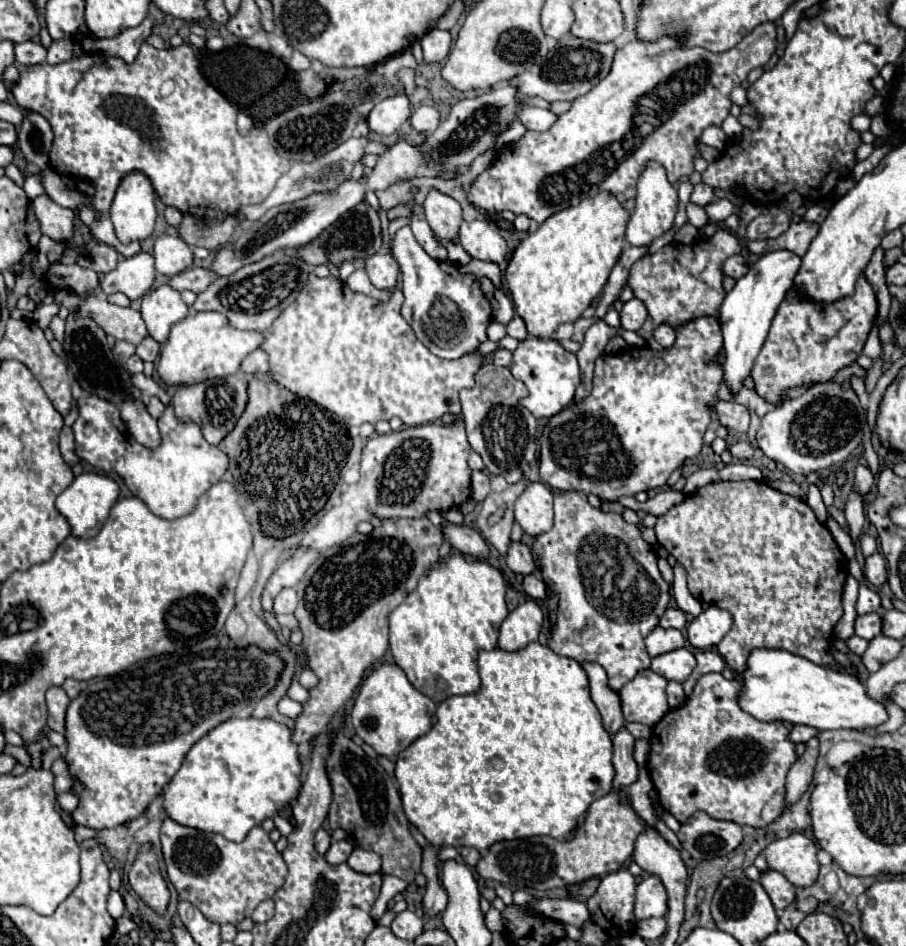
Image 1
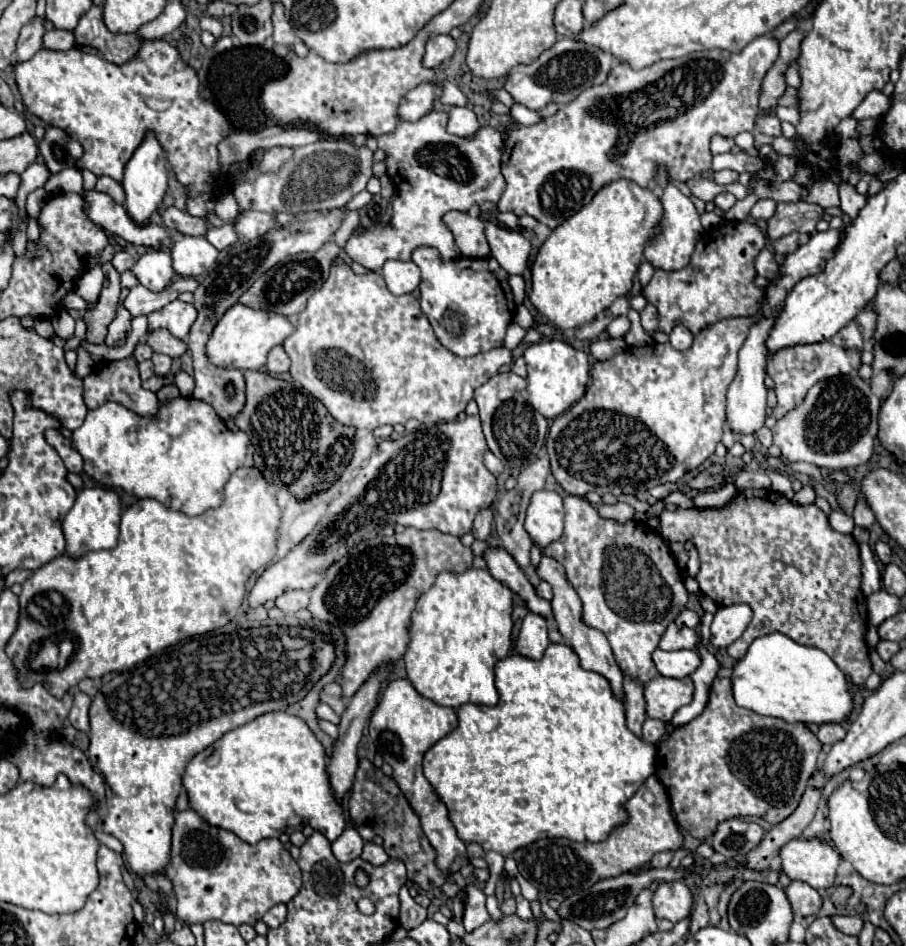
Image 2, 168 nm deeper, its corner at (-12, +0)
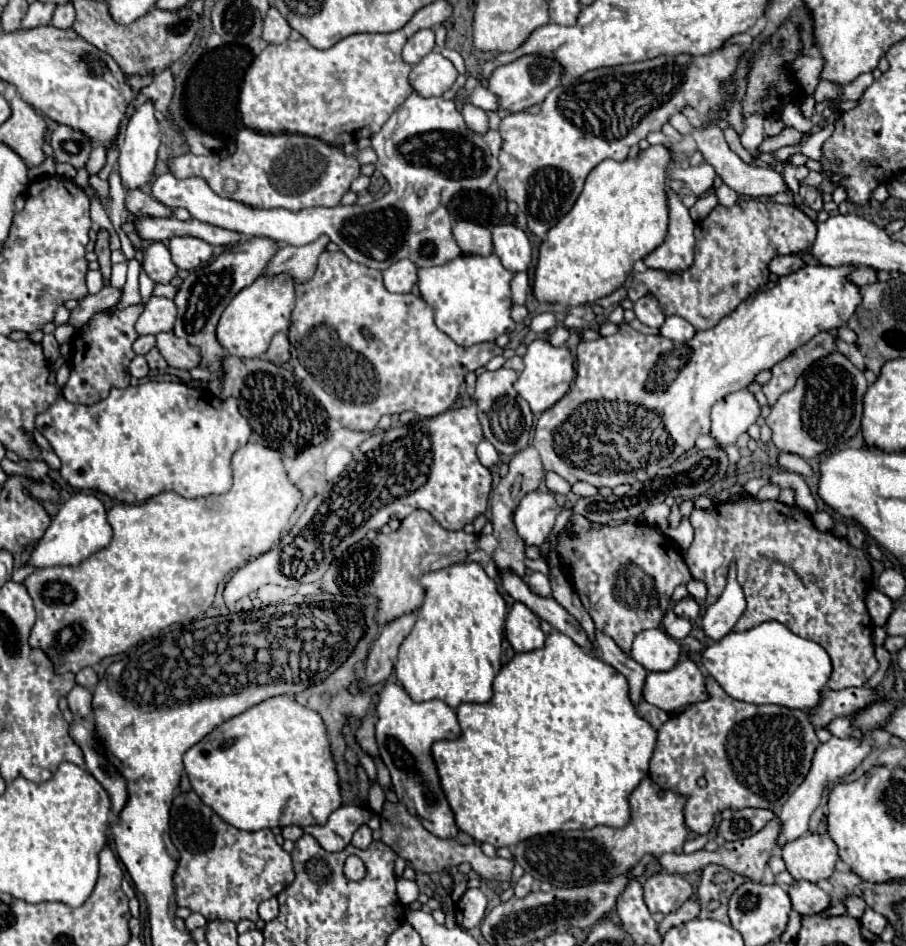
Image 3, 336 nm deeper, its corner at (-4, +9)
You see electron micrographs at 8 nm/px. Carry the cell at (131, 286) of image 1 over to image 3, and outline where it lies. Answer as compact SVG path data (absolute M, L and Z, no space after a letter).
M152 242L144 248L142 270L148 274L148 278L152 278L154 284L170 284L178 268L170 258L168 248L162 242Z

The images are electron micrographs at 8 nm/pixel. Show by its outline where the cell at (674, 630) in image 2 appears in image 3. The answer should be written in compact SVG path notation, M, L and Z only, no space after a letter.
M668 610L666 616L664 616L664 620L662 620L662 628L664 628L664 632L668 636L672 636L676 640L682 640L682 638L686 638L690 634L692 626L690 626L690 622L686 618L680 618L672 610Z

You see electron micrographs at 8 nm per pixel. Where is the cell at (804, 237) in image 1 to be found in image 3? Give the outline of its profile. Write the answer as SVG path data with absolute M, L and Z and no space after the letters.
M738 200L732 208L716 206L708 218L708 222L696 226L692 266L684 272L648 268L644 274L634 274L628 288L632 302L642 296L654 296L666 316L676 314L688 320L696 330L714 328L722 316L734 312L740 302L768 282L766 266L774 256L808 250L816 236L814 222L790 204Z

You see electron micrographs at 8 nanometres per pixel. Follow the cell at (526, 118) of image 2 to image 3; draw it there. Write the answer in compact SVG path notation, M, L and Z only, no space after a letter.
M476 86L474 92L466 92L464 88L456 94L456 106L460 108L464 102L470 102L482 110L498 110L500 108L500 100L496 100L496 96L492 96L492 92L488 92L488 88L484 86Z

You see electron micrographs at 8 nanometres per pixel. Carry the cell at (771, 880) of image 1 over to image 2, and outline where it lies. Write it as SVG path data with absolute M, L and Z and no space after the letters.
M792 881L790 887L786 889L786 895L792 903L792 909L798 917L808 917L808 915L816 915L822 907L822 897L820 893L810 887L808 883L802 881Z

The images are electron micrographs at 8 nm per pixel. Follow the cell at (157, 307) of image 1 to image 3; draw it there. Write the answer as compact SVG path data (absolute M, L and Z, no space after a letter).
M152 296L148 304L144 306L142 316L136 322L138 334L158 334L158 332L170 332L174 328L176 320L176 304L170 298Z

